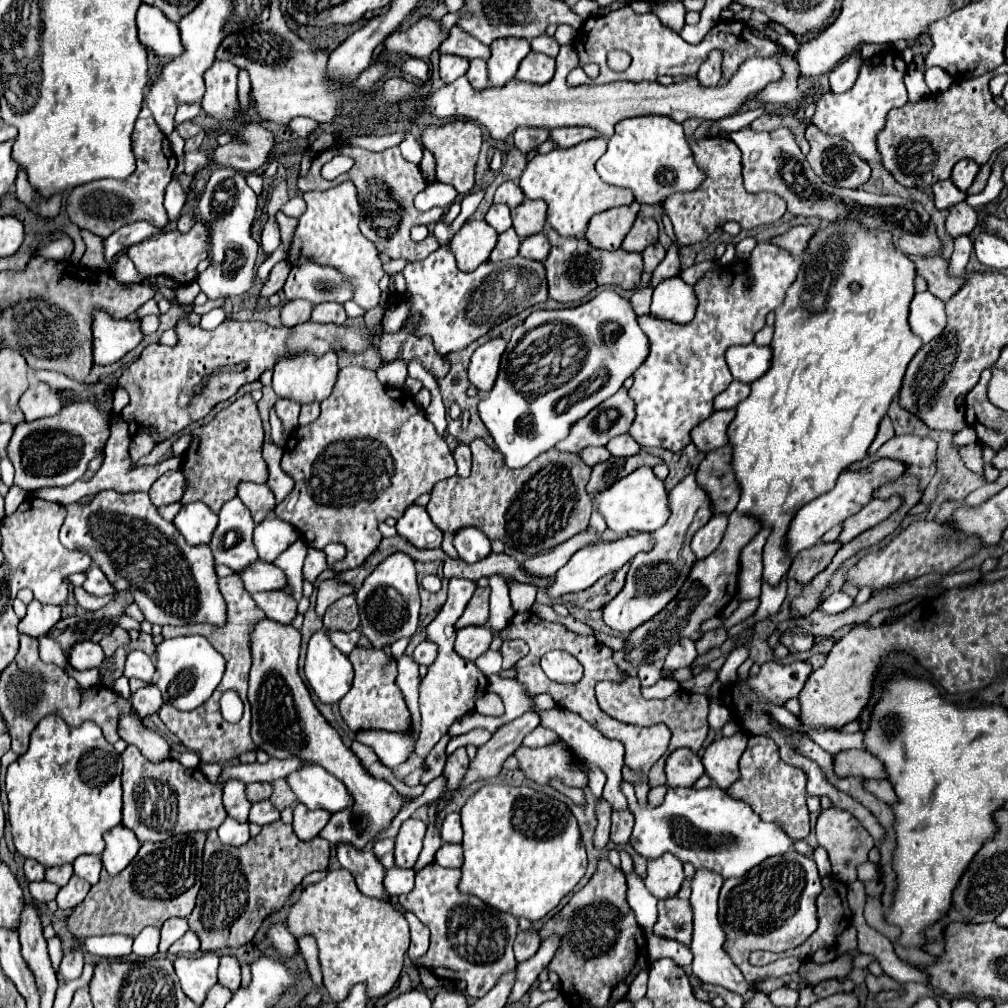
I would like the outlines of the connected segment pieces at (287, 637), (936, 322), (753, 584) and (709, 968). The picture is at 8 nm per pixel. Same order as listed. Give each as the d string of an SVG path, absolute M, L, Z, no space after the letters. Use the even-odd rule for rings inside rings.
M268 618L258 620L252 626L252 670L248 688L252 706L252 740L270 758L302 758L304 762L320 764L340 782L344 782L348 794L352 796L352 806L342 812L334 812L328 826L322 828L320 836L334 846L348 842L356 848L364 848L368 842L374 842L380 830L390 826L394 816L406 804L406 796L398 794L396 788L386 780L370 776L354 752L344 746L340 734L316 708L306 684L298 676L300 640L302 636L294 626L272 624Z
M930 292L916 294L910 304L910 328L924 344L942 334L946 328L944 302Z
M770 528L760 530L750 544L742 548L742 576L738 578L738 598L750 600L760 596L760 584L762 584L762 548L770 536Z
M706 868L696 870L696 874L690 880L690 884L692 884L690 904L692 904L692 910L694 910L694 938L692 938L692 944L690 944L690 950L694 954L692 972L704 984L722 986L722 988L726 988L734 994L740 994L744 998L744 1004L746 1004L756 994L756 988L754 988L754 984L746 982L742 972L736 968L736 964L724 952L724 932L720 928L720 922L718 922L718 892L722 888L722 882L724 882L724 878L718 872L712 872L712 870L706 870Z

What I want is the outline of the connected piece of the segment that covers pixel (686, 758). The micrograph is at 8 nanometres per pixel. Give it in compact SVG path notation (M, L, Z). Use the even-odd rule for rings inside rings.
M688 748L676 750L674 754L668 756L666 760L666 776L668 776L668 786L678 788L678 786L694 786L696 780L704 774L704 764L698 754L694 754Z

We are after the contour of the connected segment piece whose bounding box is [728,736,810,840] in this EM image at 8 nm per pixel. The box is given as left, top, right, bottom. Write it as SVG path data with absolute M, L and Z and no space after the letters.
M750 736L748 748L740 758L740 780L728 788L728 796L746 802L764 822L776 822L794 840L810 832L810 812L806 806L806 772L780 760L776 742L768 736Z

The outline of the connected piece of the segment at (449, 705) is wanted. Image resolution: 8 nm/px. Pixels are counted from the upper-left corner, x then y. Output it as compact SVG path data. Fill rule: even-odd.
M452 578L448 586L448 600L442 606L440 614L432 620L432 624L426 628L426 640L434 642L438 646L438 658L428 666L428 674L420 682L420 714L422 714L422 724L420 724L420 736L416 742L416 754L426 758L428 752L438 744L438 740L448 732L454 720L460 716L468 714L474 710L474 702L480 694L486 692L488 680L486 676L478 670L474 662L468 662L460 658L454 652L454 638L456 638L456 620L462 616L468 600L472 598L476 590L476 582L464 580L464 578Z

